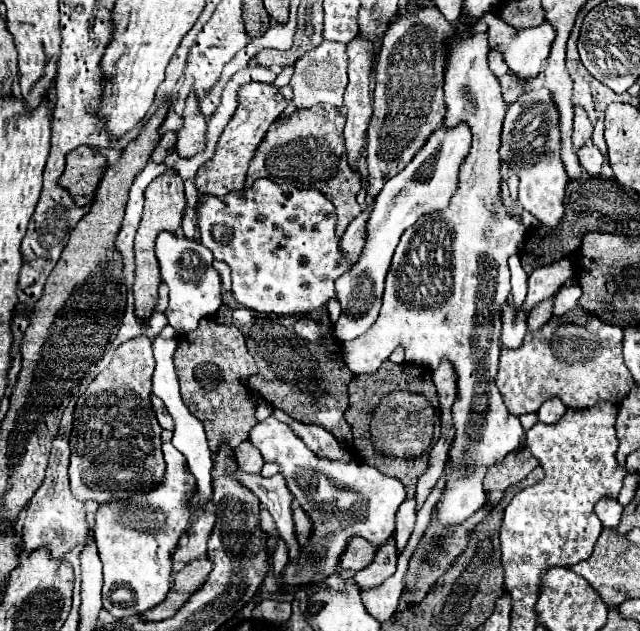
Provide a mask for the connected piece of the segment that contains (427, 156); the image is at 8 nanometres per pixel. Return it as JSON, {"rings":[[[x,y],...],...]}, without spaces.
{"rings":[[[443,126],[435,130],[435,134],[431,134],[431,138],[427,140],[427,146],[423,146],[423,150],[419,150],[419,154],[415,154],[415,158],[397,176],[389,178],[379,196],[375,198],[375,206],[367,222],[365,250],[359,262],[353,266],[351,274],[335,282],[339,290],[339,302],[343,308],[341,318],[335,324],[335,336],[339,340],[343,342],[355,340],[373,326],[381,308],[383,282],[391,266],[391,254],[399,244],[401,234],[409,226],[413,226],[419,220],[419,216],[443,210],[443,206],[447,206],[451,194],[455,192],[459,166],[467,156],[469,144],[471,144],[471,132],[465,126],[457,126],[455,130],[447,130]]]}

